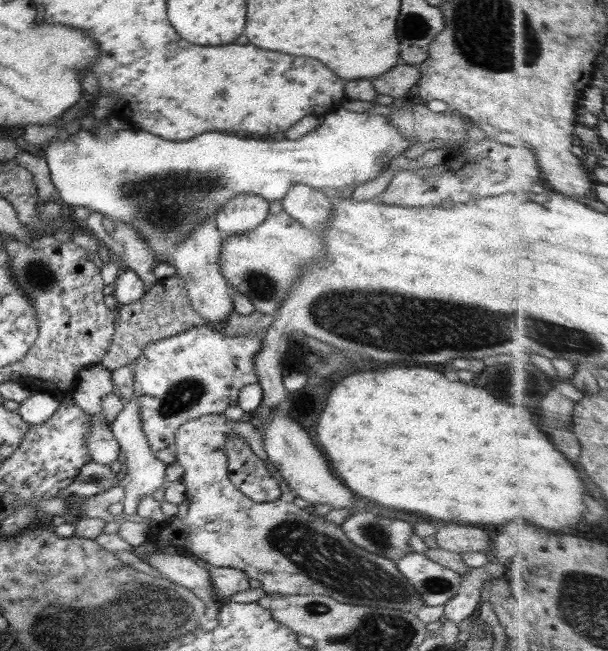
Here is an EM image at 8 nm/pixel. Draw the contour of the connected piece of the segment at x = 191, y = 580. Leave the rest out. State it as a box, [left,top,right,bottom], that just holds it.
[145,550,213,592]

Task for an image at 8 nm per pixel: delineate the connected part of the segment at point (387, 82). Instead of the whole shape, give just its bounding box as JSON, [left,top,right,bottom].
[374,64,420,98]

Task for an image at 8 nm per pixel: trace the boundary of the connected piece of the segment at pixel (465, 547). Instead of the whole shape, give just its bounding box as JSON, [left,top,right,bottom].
[434,524,492,554]

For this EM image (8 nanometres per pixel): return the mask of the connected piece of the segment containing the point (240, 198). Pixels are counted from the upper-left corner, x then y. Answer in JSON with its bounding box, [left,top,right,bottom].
[215,195,269,237]

